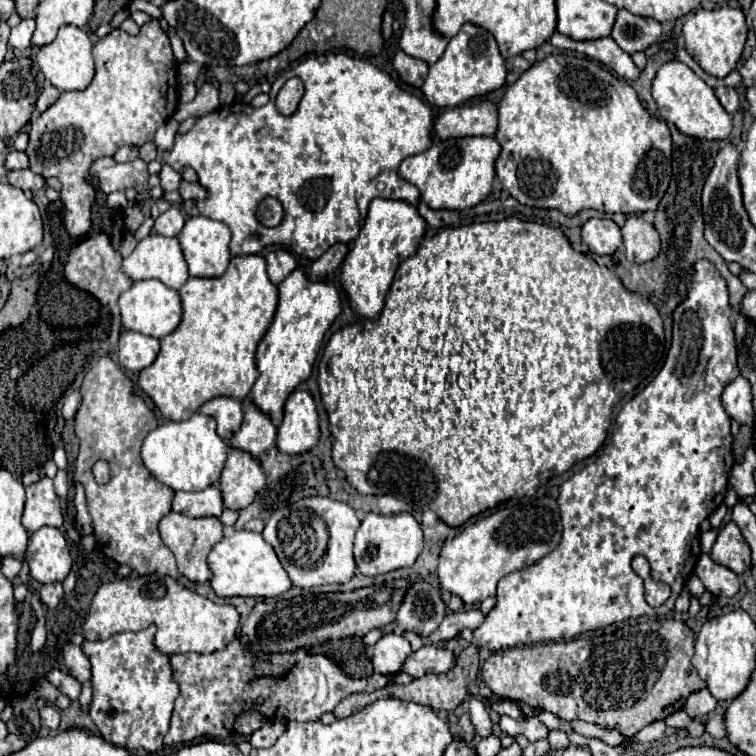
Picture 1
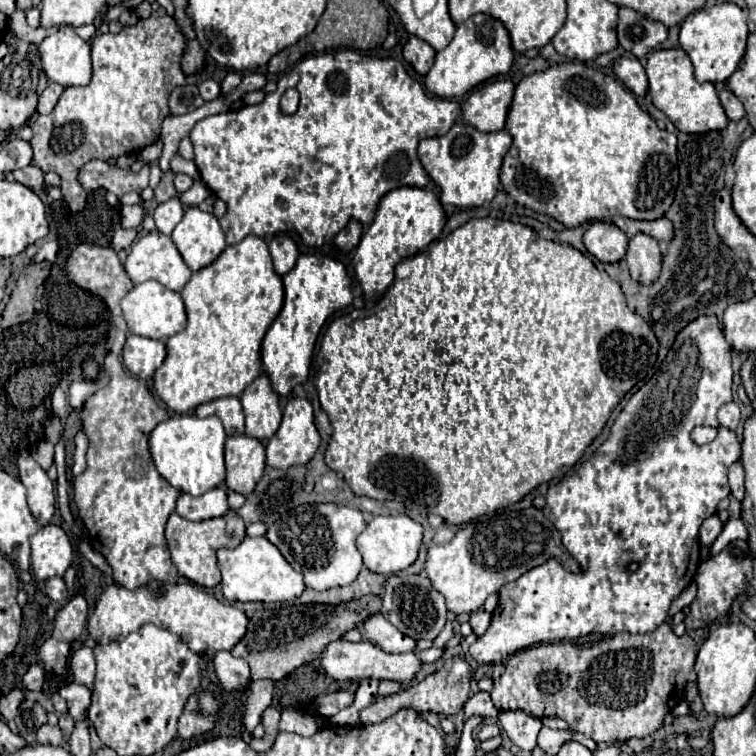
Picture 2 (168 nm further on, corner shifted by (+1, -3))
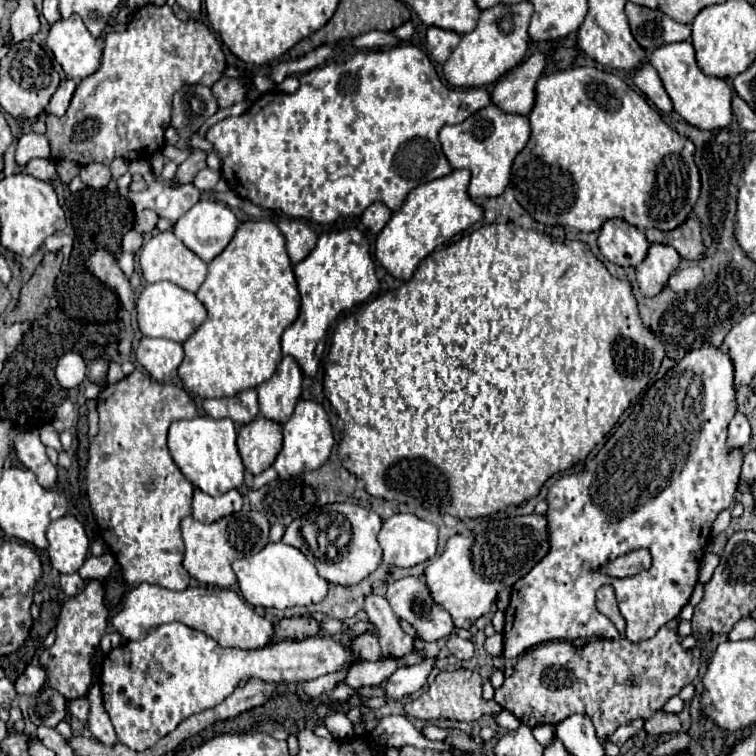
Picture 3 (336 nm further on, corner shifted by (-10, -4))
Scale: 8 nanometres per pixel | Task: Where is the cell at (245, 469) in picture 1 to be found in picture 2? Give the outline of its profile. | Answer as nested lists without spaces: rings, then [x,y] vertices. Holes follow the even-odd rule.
[[[247,435],[225,439],[225,483],[231,491],[249,495],[265,469],[265,445]]]

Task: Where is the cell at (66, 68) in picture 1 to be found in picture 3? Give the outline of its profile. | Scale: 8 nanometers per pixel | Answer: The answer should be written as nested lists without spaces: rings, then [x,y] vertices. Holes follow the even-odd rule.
[[[72,14],[50,26],[48,48],[70,78],[86,78],[94,74],[102,60],[102,50],[96,38],[88,32],[80,16]]]

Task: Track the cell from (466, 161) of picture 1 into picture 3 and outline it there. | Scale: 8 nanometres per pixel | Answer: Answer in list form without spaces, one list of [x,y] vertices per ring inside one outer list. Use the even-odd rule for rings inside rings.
[[[488,104],[486,108],[478,110],[462,124],[444,126],[440,130],[440,142],[446,158],[454,168],[468,168],[472,172],[470,182],[470,196],[500,196],[510,180],[510,168],[516,154],[526,146],[530,138],[530,122],[528,116],[504,112],[496,104]]]

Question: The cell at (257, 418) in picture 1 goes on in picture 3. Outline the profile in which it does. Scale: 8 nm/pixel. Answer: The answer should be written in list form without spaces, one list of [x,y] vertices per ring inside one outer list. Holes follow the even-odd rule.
[[[284,356],[278,364],[274,376],[266,382],[262,382],[258,390],[258,402],[260,402],[260,414],[284,424],[300,398],[302,392],[302,368],[292,356]]]

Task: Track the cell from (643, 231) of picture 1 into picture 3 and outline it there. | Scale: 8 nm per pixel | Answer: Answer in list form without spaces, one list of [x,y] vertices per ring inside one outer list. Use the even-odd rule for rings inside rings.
[[[652,244],[648,256],[636,266],[636,282],[644,296],[656,296],[666,286],[670,274],[680,266],[680,254],[672,246]]]

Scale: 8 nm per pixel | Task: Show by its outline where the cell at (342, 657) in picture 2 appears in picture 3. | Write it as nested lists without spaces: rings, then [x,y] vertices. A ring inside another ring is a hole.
[[[170,622],[142,640],[124,642],[114,648],[102,662],[100,688],[118,742],[132,750],[146,750],[188,716],[220,704],[240,682],[258,678],[262,682],[296,684],[336,672],[354,662],[352,650],[330,636],[314,636],[296,642],[284,640],[256,650],[242,650],[222,648],[204,632],[180,622]]]

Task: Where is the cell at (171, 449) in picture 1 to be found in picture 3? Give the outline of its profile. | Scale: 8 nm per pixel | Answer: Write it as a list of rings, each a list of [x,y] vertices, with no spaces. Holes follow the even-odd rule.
[[[198,416],[192,420],[178,420],[170,426],[168,448],[182,474],[210,496],[220,496],[244,482],[244,464],[236,448],[236,426],[230,418],[214,420],[210,416]]]

